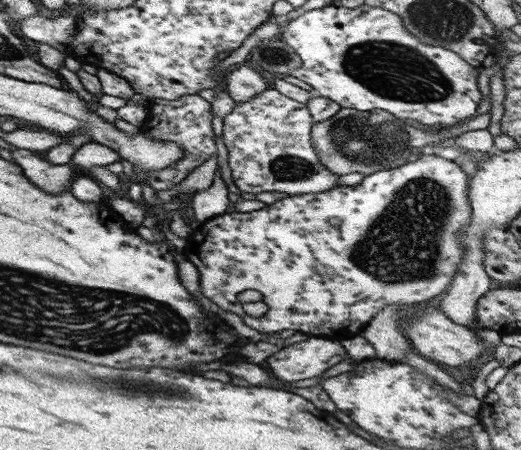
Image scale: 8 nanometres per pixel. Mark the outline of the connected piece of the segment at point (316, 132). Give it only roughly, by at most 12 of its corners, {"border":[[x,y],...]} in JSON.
{"border":[[341,108],[310,128],[343,176],[405,164],[446,138],[490,129],[489,111],[427,140],[389,112]]}

